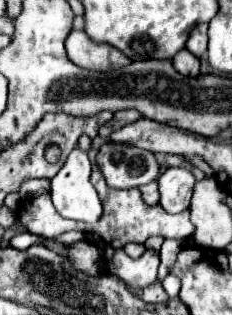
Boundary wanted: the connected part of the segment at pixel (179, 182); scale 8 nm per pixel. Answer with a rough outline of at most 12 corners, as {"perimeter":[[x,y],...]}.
{"perimeter":[[185,167],[165,169],[159,205],[169,213],[189,207],[195,177]]}

